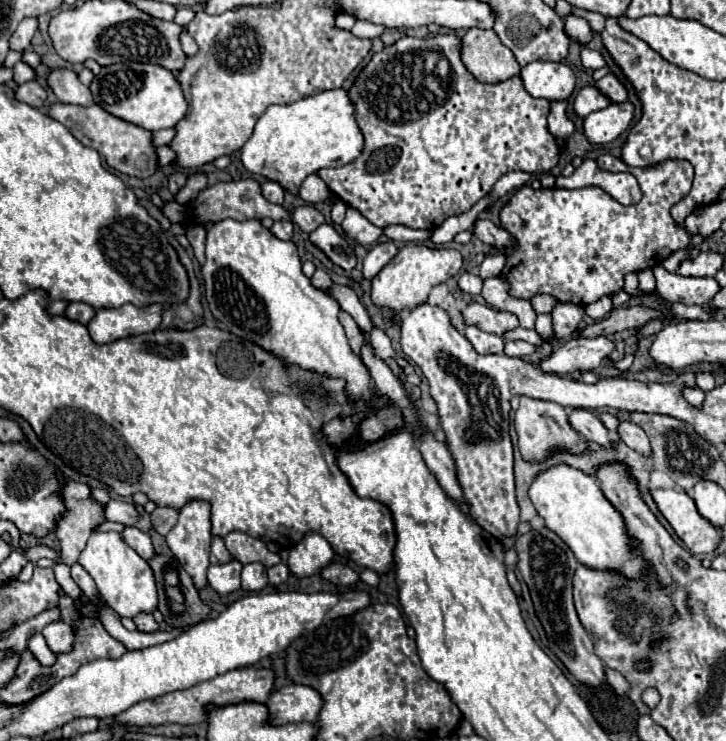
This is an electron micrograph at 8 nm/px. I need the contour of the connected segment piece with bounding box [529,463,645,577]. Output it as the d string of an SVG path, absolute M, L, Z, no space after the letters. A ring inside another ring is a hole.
M565 463L549 467L533 479L529 499L533 501L537 513L545 519L545 527L569 545L579 563L593 569L617 569L627 577L641 577L645 569L641 553L633 549L631 539L623 529L623 519L605 499L593 475Z

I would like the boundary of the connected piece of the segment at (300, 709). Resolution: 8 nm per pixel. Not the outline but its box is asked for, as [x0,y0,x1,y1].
[267,685,323,723]

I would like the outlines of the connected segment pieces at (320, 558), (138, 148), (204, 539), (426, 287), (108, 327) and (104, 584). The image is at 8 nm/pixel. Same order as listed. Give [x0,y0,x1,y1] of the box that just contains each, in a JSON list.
[[287,531,333,577],[49,103,159,177],[167,499,211,587],[371,245,461,313],[87,303,163,343],[79,531,157,617]]

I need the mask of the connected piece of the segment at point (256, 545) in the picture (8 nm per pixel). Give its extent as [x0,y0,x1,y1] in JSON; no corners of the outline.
[225,533,281,567]

